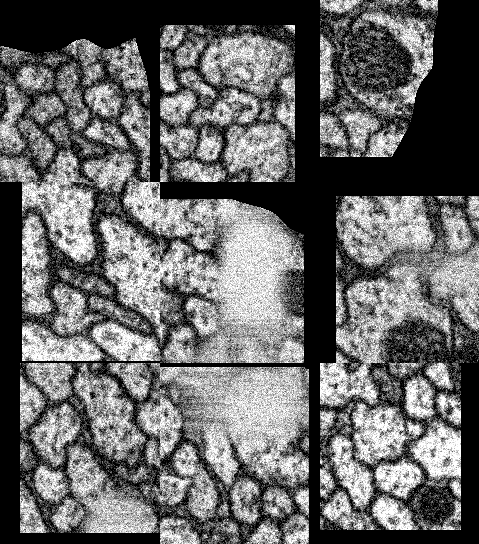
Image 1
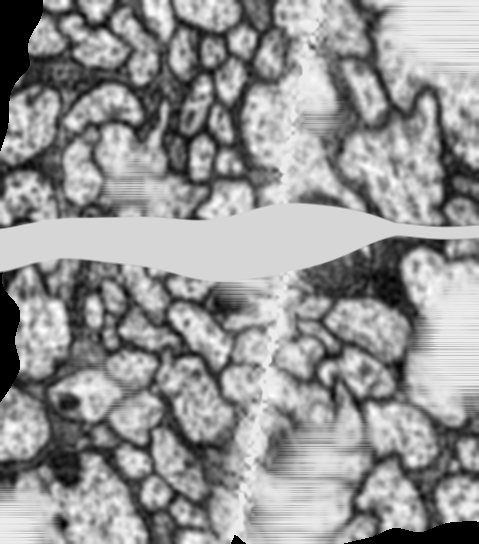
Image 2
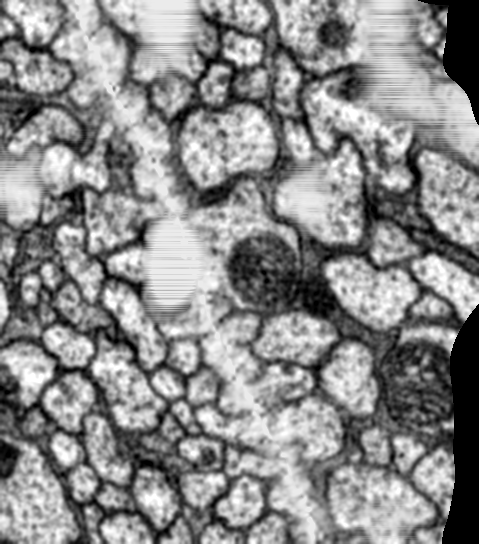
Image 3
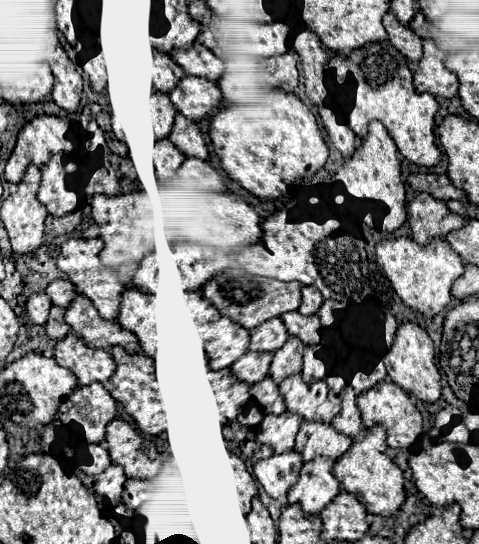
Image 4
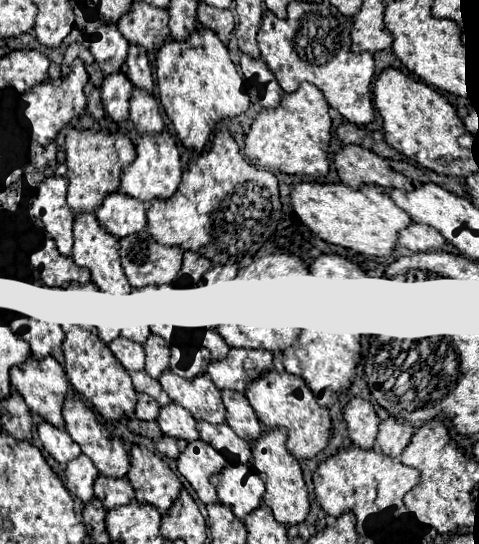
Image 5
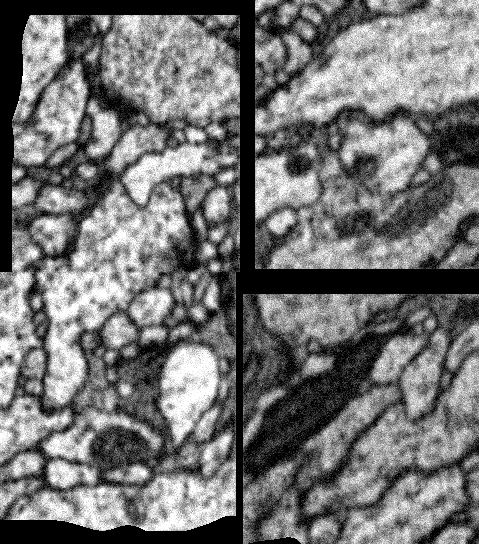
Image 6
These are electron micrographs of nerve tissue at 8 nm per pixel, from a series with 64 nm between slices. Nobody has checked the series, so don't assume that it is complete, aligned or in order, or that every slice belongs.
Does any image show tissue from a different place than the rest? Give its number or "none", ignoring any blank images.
6

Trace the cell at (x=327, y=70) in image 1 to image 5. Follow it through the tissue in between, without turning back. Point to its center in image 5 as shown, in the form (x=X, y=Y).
(x=324, y=359)

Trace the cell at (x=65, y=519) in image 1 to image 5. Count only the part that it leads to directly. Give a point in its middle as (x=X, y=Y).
(x=80, y=475)

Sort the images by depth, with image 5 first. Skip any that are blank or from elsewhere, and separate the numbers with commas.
5, 4, 3, 2, 1

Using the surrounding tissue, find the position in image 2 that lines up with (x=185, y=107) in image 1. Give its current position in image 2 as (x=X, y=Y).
(x=312, y=361)

